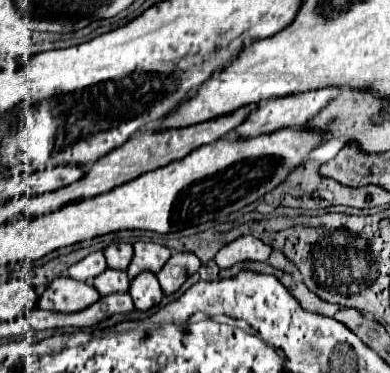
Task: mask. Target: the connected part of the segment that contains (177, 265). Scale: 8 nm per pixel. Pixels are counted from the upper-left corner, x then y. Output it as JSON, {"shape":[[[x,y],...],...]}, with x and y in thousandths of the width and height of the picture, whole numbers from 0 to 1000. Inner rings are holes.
{"shape":[[[444,673],[444,684],[433,689],[433,705],[423,705],[423,716],[403,732],[403,748],[413,759],[418,786],[449,786],[469,753],[479,748],[479,737],[495,737],[510,721],[515,700],[505,694],[505,684],[485,684]]]}

